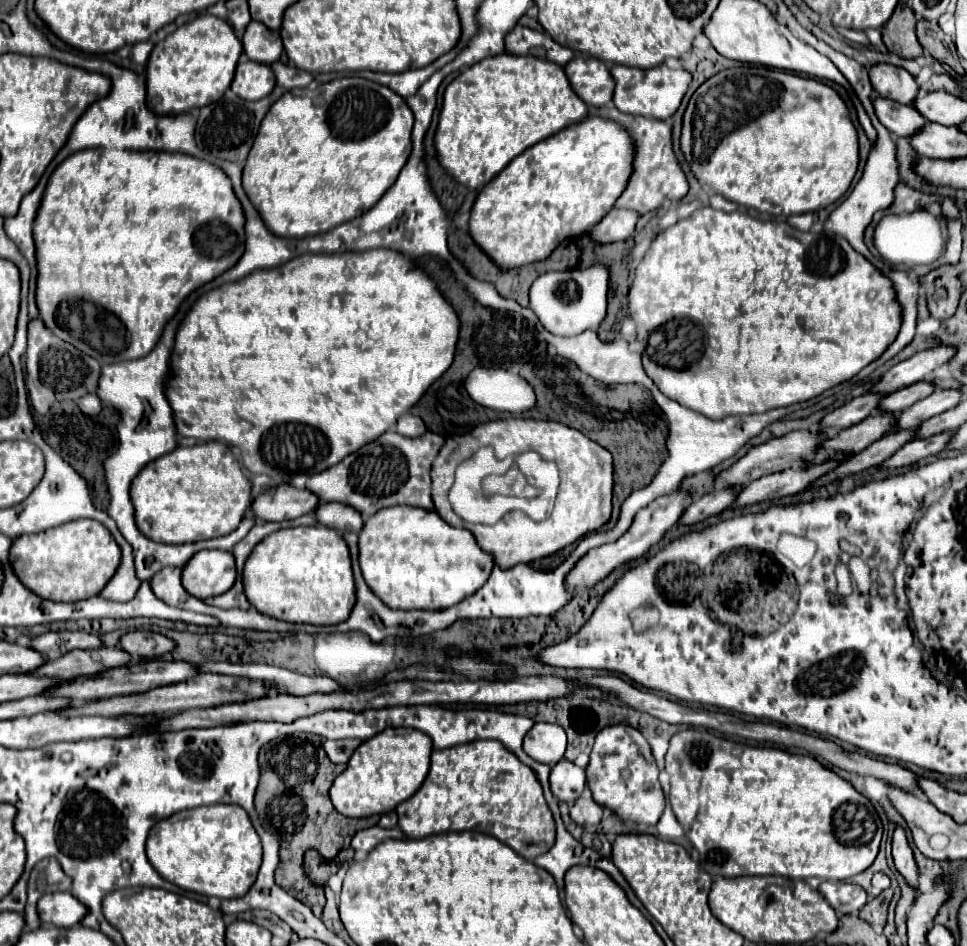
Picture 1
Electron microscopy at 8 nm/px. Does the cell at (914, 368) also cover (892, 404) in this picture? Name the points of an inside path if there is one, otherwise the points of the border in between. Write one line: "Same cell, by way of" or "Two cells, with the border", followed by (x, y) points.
Two cells, with the border (882, 395), (892, 394), (892, 392), (896, 392), (896, 390), (901, 390), (902, 388), (905, 388), (907, 385), (915, 384), (919, 381), (924, 381)

